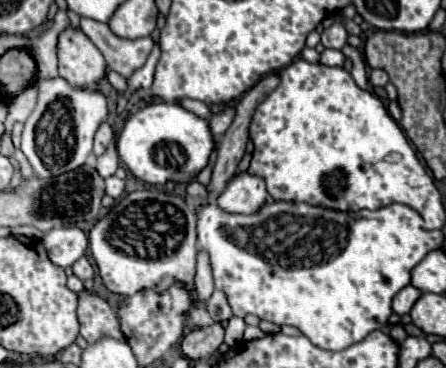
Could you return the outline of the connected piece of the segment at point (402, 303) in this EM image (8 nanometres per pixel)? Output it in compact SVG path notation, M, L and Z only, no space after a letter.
M413 285L403 287L403 289L395 295L395 299L393 299L393 311L395 311L397 315L409 313L411 307L415 305L415 301L417 301L419 297L421 297L421 291L419 291L417 287L413 287Z

